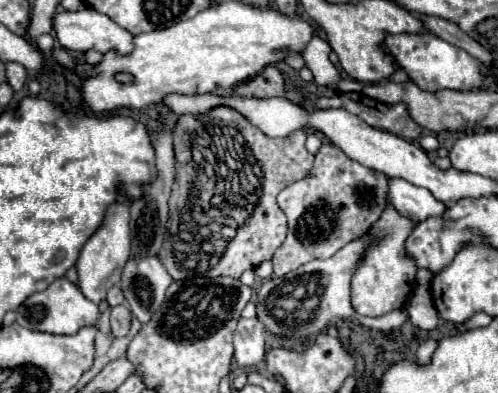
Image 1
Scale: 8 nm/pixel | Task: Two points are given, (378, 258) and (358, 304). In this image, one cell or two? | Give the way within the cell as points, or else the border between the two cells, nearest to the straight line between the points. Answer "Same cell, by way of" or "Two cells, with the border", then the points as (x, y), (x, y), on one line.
Same cell, by way of (381, 284), (369, 299)

